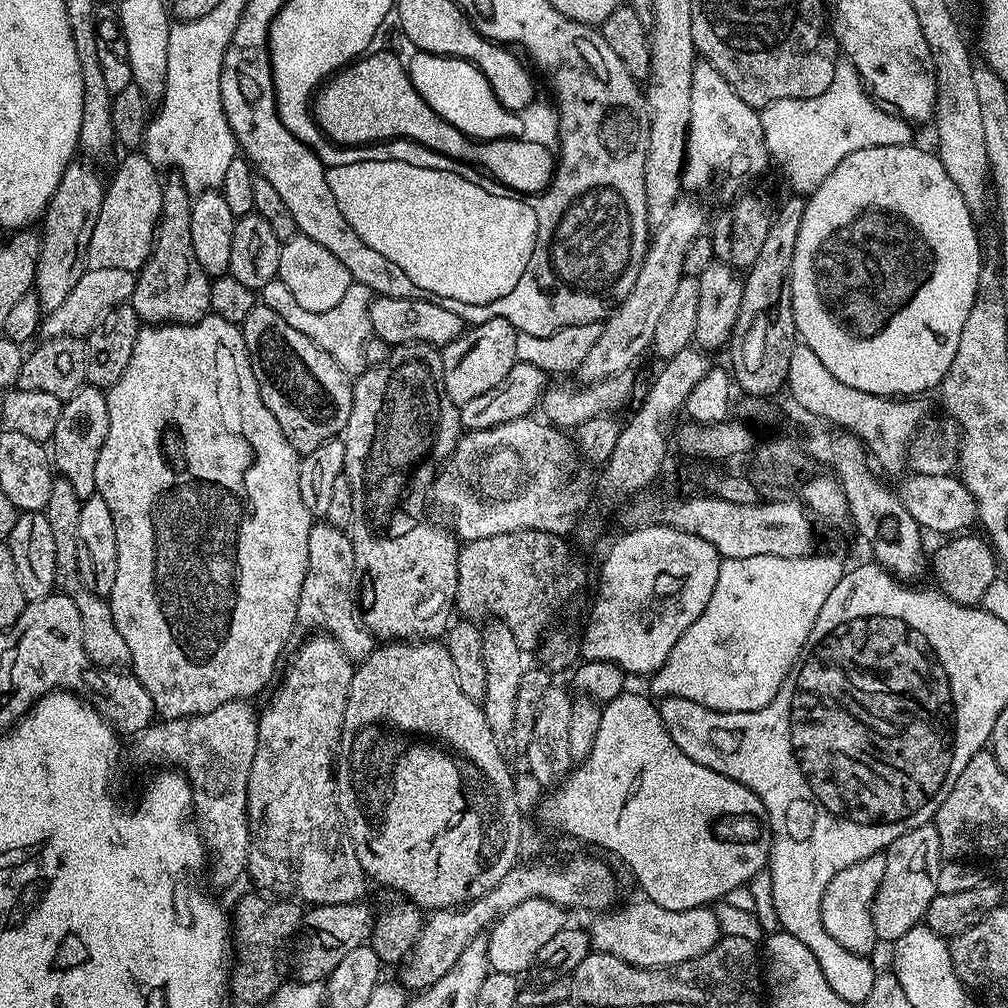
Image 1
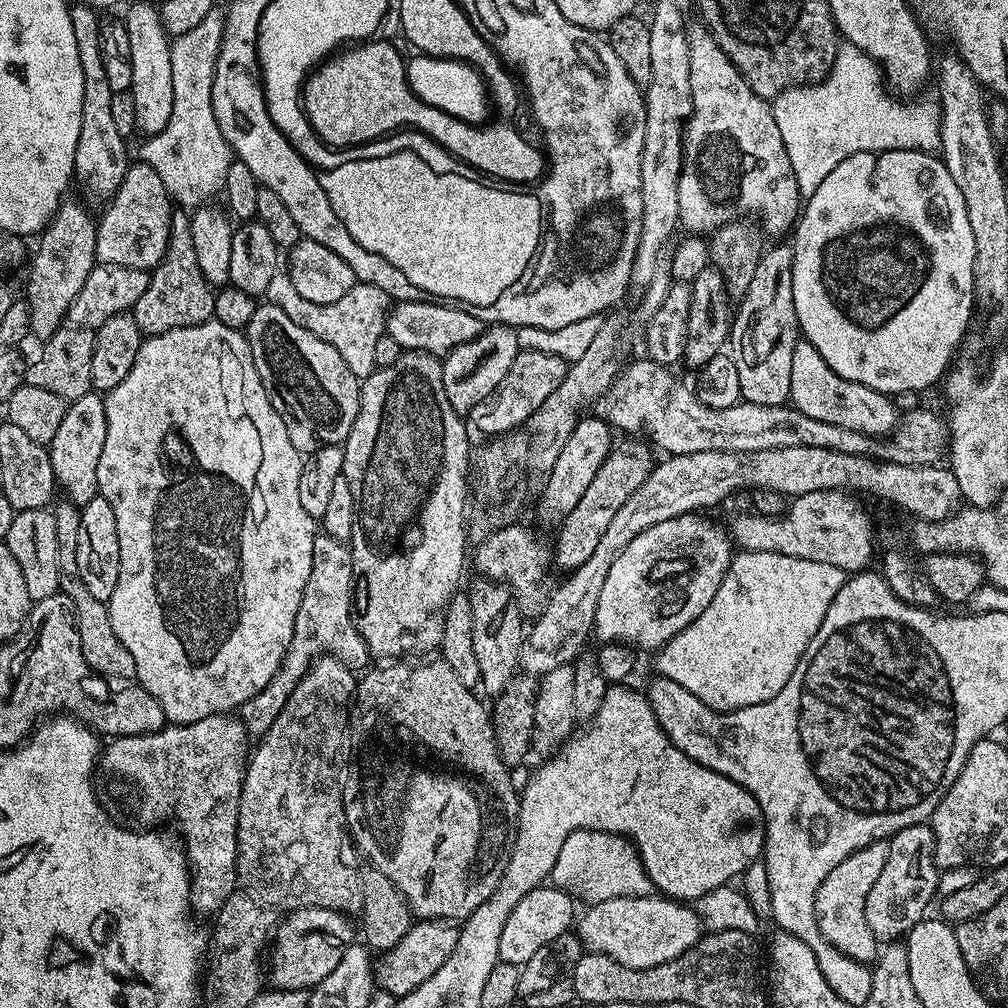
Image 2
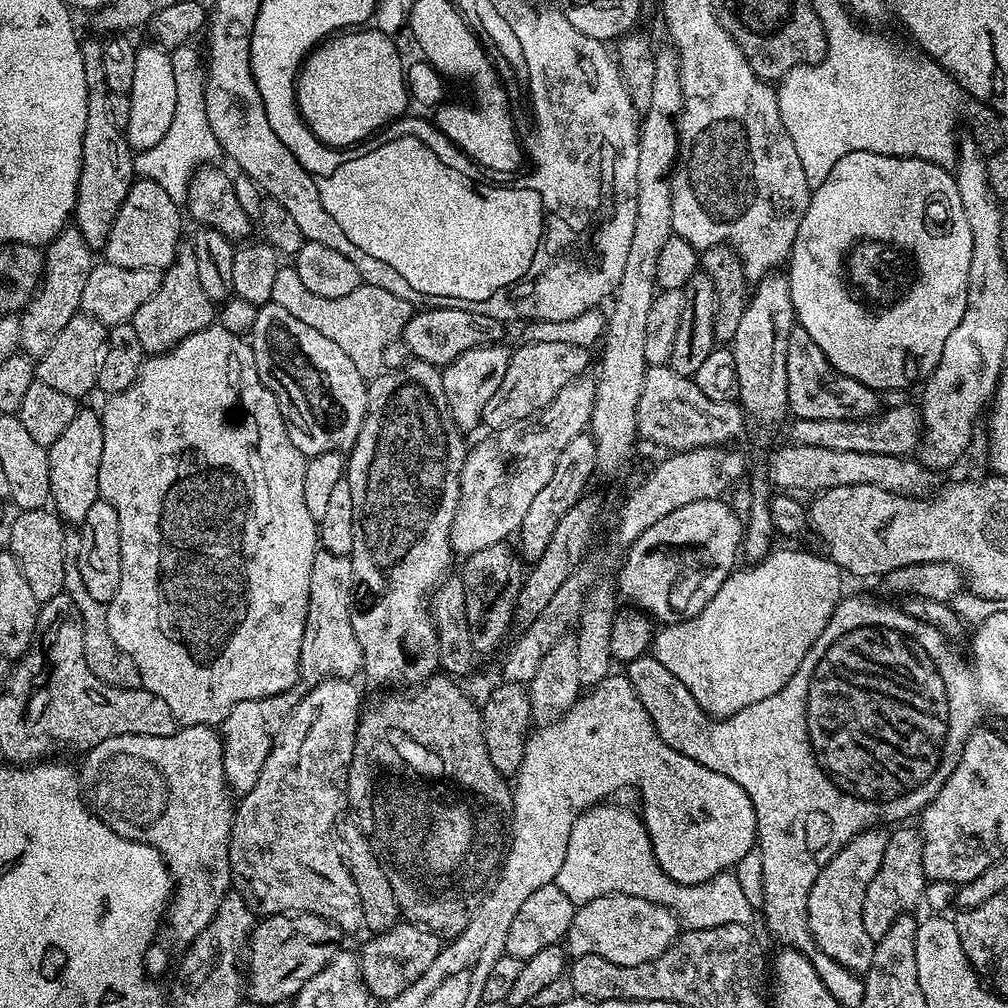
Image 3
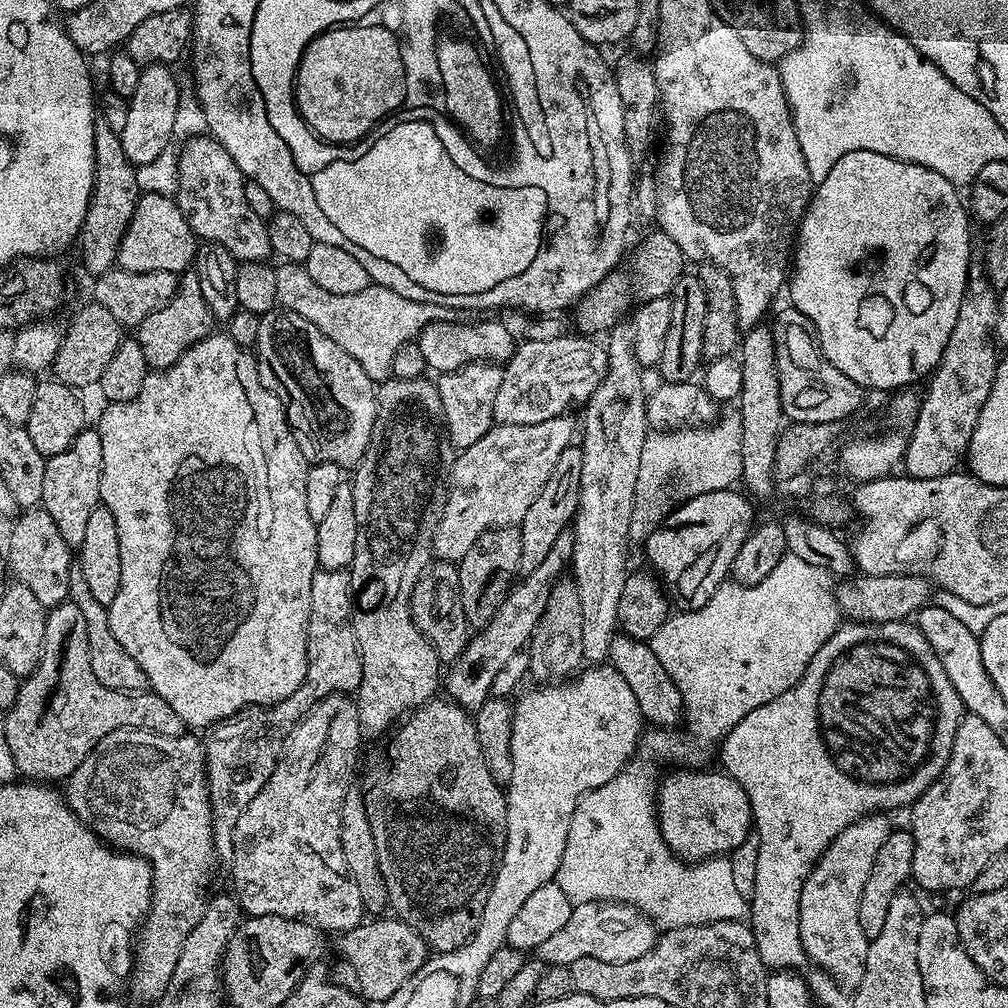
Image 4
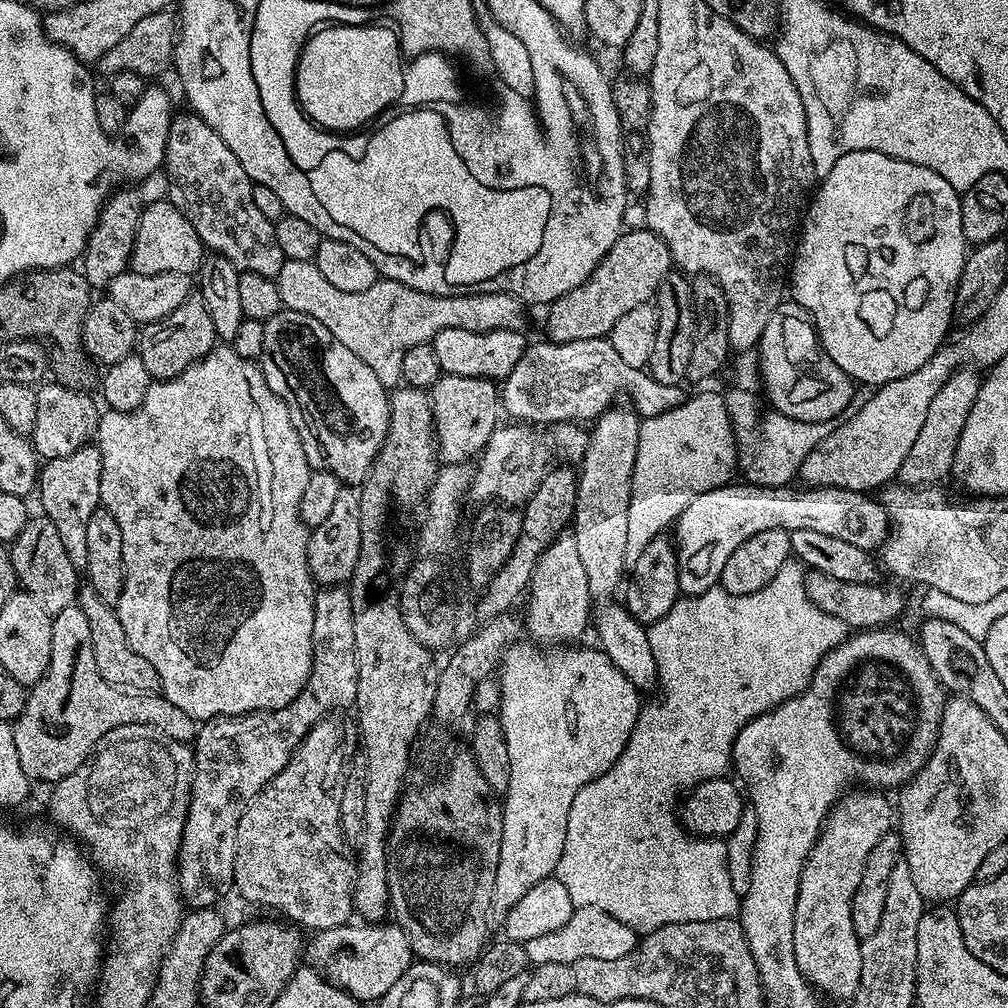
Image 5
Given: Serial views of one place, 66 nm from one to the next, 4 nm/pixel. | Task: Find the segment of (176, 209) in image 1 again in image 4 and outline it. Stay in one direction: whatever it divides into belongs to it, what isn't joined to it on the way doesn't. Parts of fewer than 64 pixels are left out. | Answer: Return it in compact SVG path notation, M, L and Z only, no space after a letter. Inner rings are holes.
M189 270L179 277L176 293L170 302L163 304L158 310L146 314L142 322L135 325L134 338L142 346L142 354L146 358L149 369L159 370L174 366L190 346L213 335L214 321L210 314L210 306L206 306L206 298L202 298L202 286L198 274Z

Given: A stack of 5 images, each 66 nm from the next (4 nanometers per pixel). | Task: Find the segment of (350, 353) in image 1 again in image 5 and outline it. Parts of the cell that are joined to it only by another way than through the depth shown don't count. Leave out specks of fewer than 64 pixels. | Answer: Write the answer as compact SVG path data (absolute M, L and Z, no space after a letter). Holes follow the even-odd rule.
M285 260L282 270L274 277L278 286L280 303L287 311L306 314L322 322L346 350L358 354L370 370L374 370L378 382L392 390L401 383L403 356L411 347L427 344L442 330L520 330L525 326L525 305L508 292L469 291L469 296L435 296L422 290L414 290L393 280L378 278L370 290L347 292L330 286L310 260Z

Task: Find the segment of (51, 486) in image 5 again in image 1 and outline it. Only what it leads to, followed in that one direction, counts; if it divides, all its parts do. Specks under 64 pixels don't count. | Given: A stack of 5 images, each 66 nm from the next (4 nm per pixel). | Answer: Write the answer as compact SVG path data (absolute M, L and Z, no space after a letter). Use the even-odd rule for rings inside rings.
M91 386L79 388L74 395L63 401L63 406L58 426L54 426L50 441L50 456L54 461L55 471L64 476L70 486L74 486L74 494L82 498L97 495L94 466L98 466L98 454L102 450L102 442L106 442L110 426L105 389Z

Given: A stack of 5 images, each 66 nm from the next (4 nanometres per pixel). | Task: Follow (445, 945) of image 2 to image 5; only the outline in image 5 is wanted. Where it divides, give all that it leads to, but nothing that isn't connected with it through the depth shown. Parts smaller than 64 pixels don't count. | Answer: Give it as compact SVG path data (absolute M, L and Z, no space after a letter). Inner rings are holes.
M349 922L330 930L313 931L311 936L304 946L303 963L361 1002L379 1002L414 962L410 942L395 922Z

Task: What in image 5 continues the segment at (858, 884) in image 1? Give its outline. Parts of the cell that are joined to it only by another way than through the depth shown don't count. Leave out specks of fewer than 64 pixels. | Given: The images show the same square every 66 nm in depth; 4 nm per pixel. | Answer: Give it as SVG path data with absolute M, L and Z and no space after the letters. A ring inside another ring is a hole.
M849 790L832 807L828 819L820 830L820 837L804 863L802 878L798 882L798 898L794 906L794 958L805 981L825 992L832 1000L851 1001L862 978L862 950L860 936L854 930L850 910L854 902L854 890L862 882L862 869L874 845L882 842L884 835L894 828L894 804L887 800L880 790Z

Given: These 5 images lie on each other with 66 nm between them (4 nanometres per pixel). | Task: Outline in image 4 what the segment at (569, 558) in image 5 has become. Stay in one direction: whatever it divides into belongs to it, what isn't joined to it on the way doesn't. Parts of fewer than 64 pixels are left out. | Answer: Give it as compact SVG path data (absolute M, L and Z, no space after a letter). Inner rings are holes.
M561 578L550 590L548 605L529 640L529 675L540 684L563 681L571 677L583 661L582 602L578 600L575 579ZM580 664L580 665L579 665Z

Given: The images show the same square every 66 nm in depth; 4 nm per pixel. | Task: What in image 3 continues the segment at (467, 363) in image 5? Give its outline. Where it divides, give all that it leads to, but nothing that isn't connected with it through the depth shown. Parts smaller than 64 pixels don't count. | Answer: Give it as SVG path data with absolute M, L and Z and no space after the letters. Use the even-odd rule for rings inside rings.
M425 307L423 310L413 311L406 322L402 338L415 359L443 366L454 362L454 358L466 354L466 350L481 348L484 344L499 341L500 328L502 328L501 321L482 314L474 314L470 310Z

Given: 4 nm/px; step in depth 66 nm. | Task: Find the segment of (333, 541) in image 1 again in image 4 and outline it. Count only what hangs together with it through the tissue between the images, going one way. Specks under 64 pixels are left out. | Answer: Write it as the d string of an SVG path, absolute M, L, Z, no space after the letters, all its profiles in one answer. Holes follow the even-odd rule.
M320 568L310 582L310 622L308 623L308 669L306 678L290 698L277 704L269 704L263 708L243 708L235 712L223 722L215 725L207 733L208 740L203 741L204 765L208 771L208 798L212 802L212 837L215 850L221 859L229 859L233 850L233 832L242 810L266 786L270 774L274 774L274 766L280 761L280 753L284 750L284 741L297 722L325 696L355 693L362 682L362 662L360 651L356 645L356 635L352 629L352 578L345 569L330 570Z

